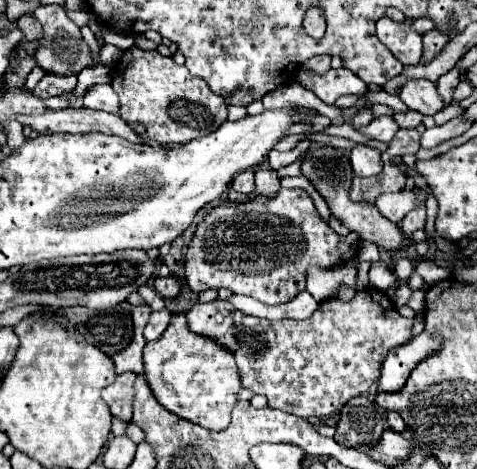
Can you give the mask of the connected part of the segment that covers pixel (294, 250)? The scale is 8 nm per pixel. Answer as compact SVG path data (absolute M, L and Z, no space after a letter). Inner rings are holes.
M281 189L275 199L261 195L253 203L231 205L223 201L211 209L187 247L185 279L195 293L225 287L265 305L283 305L305 291L305 271L309 265L345 265L355 257L359 245L357 233L339 239L321 219L305 189Z

